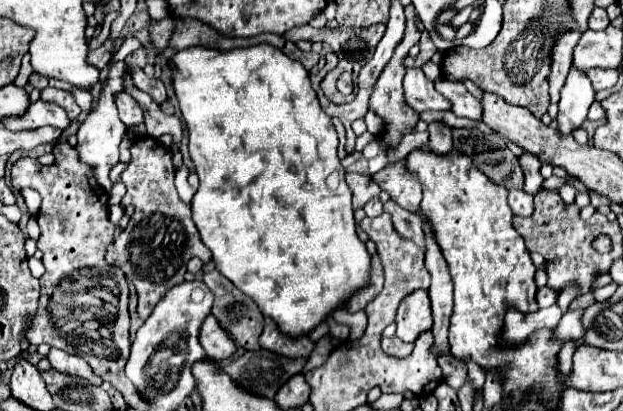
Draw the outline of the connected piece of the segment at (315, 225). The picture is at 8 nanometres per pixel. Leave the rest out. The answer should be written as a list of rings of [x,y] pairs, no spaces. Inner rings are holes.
[[[257,44],[249,48],[233,48],[233,50],[215,50],[215,48],[205,48],[205,46],[189,46],[185,50],[179,50],[169,64],[171,70],[171,80],[173,80],[173,90],[179,100],[179,110],[181,116],[187,124],[189,130],[189,154],[193,168],[199,176],[199,190],[193,196],[191,210],[193,210],[193,222],[201,234],[203,244],[211,250],[215,268],[229,278],[241,292],[251,296],[255,302],[259,302],[259,308],[263,314],[271,316],[279,330],[289,334],[289,336],[299,336],[307,334],[313,330],[325,316],[341,306],[355,290],[367,284],[369,280],[369,252],[365,244],[359,240],[357,230],[355,230],[355,218],[353,218],[353,206],[351,206],[351,190],[345,184],[345,168],[339,162],[337,156],[337,132],[333,128],[331,118],[321,110],[319,98],[315,90],[311,88],[309,74],[303,68],[301,62],[295,62],[293,58],[287,58],[281,50],[275,50],[271,44]],[[331,174],[339,176],[337,190],[331,190],[327,184],[327,178]]]

